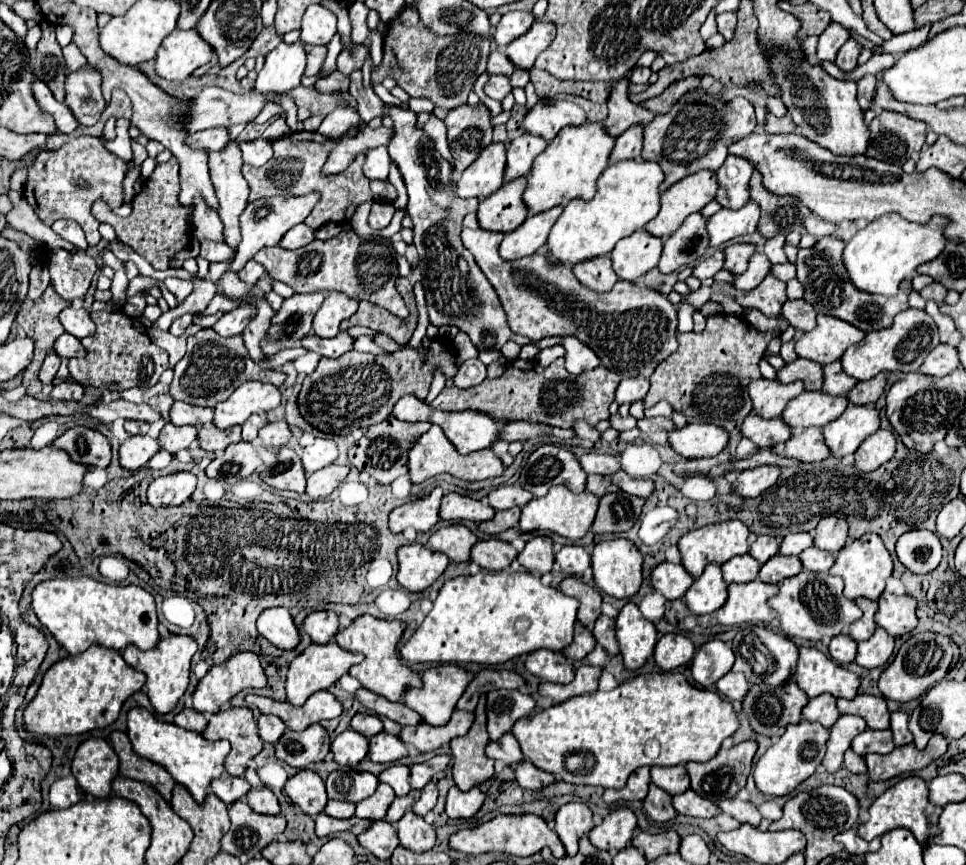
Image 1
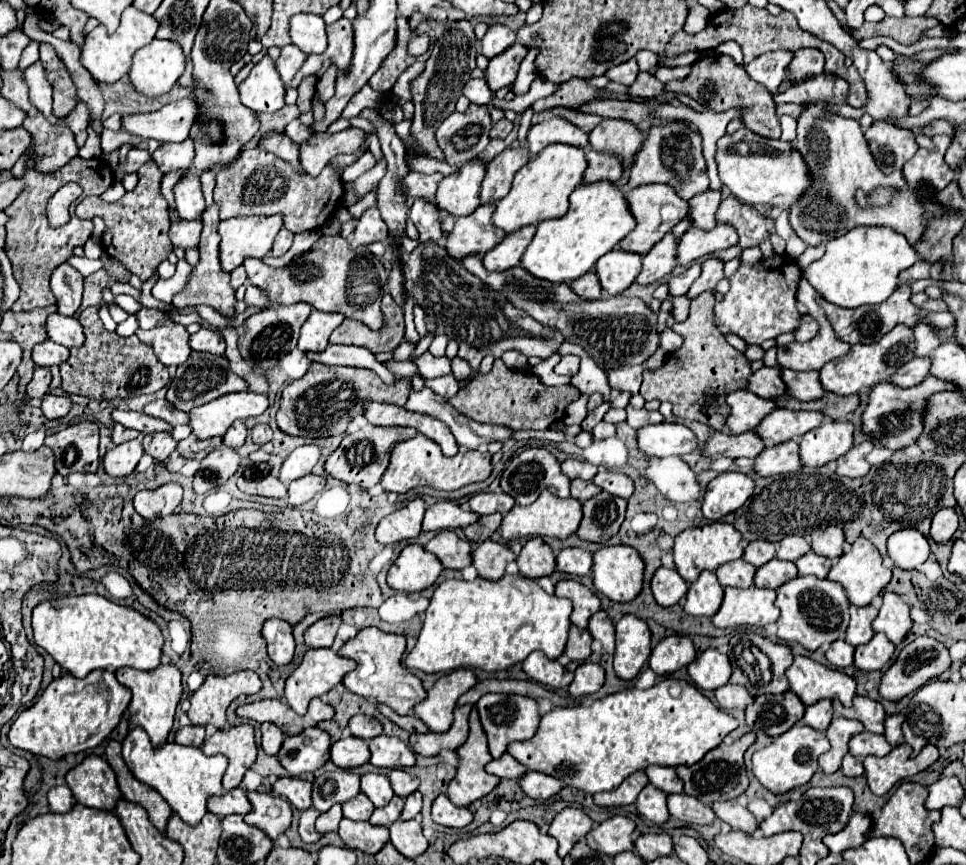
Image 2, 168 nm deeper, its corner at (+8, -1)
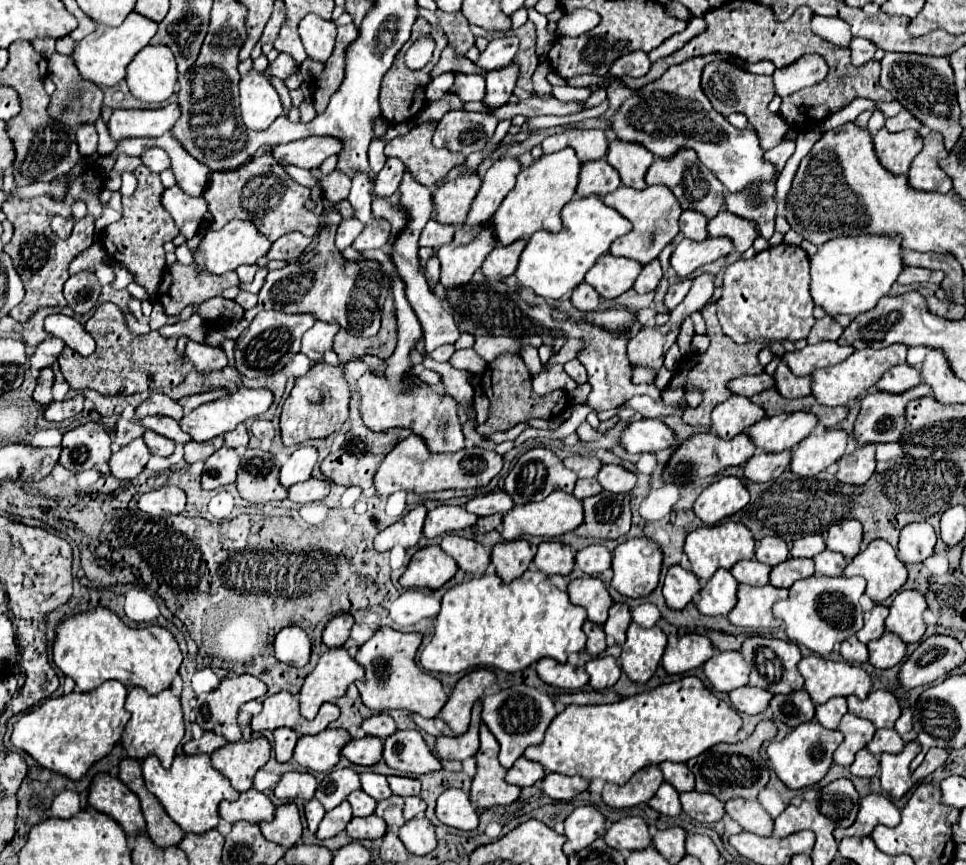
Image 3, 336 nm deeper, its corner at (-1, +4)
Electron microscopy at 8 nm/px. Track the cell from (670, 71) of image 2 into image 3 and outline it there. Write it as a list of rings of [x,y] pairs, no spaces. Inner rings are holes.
[[[726,53],[708,54],[670,66],[658,80],[642,86],[622,102],[612,118],[612,132],[618,140],[640,144],[660,158],[672,158],[678,150],[692,148],[700,162],[716,174],[728,192],[740,192],[754,182],[772,180],[776,176],[776,168],[762,158],[764,150],[758,144],[758,134],[750,128],[734,128],[712,108],[700,88],[700,74],[704,66],[716,60],[729,59],[730,55]]]

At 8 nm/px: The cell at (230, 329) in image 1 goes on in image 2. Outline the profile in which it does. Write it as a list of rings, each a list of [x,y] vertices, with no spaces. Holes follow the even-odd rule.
[[[203,327],[201,331],[191,335],[189,345],[195,351],[209,351],[209,353],[217,353],[217,355],[225,353],[225,339],[217,329]]]

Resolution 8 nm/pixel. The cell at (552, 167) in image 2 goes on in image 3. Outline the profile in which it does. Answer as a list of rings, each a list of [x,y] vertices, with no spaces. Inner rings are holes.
[[[564,148],[554,154],[544,154],[532,166],[524,168],[518,178],[516,186],[508,192],[502,200],[500,208],[492,216],[492,232],[500,246],[508,246],[516,240],[528,240],[538,230],[558,232],[562,230],[560,210],[566,202],[572,200],[574,190],[578,186],[580,174],[580,160],[572,148]]]

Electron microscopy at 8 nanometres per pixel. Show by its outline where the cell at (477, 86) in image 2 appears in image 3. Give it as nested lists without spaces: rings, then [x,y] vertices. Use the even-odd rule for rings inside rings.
[[[458,74],[452,90],[462,102],[480,100],[486,94],[486,82],[484,82],[484,76],[480,74]]]

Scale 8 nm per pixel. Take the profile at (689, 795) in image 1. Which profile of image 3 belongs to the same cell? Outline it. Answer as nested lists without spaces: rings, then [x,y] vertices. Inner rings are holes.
[[[684,792],[680,794],[680,802],[684,812],[694,818],[696,822],[710,824],[724,818],[724,804],[714,794],[702,794],[702,792]]]

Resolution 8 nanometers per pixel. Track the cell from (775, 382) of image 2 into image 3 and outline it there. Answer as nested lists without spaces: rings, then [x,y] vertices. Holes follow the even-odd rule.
[[[760,374],[760,376],[740,376],[740,378],[734,378],[728,382],[728,390],[732,390],[732,394],[738,394],[738,396],[746,396],[746,398],[752,398],[754,394],[766,390],[766,388],[772,388],[774,386],[774,378],[768,376],[768,374]]]

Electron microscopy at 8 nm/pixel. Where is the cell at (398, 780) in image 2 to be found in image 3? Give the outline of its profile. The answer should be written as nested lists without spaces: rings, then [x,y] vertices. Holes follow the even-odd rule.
[[[388,776],[388,784],[392,794],[408,798],[420,794],[420,782],[414,778],[400,778],[400,776]]]

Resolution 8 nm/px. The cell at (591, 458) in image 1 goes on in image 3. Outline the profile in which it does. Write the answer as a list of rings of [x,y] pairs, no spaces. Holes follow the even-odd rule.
[[[570,456],[564,460],[564,466],[574,470],[578,474],[578,478],[594,478],[602,464],[594,456]]]

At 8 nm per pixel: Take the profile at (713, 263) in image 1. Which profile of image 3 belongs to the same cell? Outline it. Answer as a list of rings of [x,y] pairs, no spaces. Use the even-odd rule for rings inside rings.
[[[680,280],[680,282],[672,284],[672,286],[668,288],[666,296],[664,296],[664,306],[666,306],[668,310],[674,310],[674,308],[684,300],[684,296],[686,296],[688,290],[690,290],[690,286],[692,286],[690,280]]]

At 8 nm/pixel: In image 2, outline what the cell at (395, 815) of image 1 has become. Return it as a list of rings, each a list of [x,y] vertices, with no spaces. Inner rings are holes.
[[[395,795],[385,807],[375,809],[369,821],[371,821],[373,825],[385,825],[385,827],[387,827],[387,825],[391,825],[393,821],[399,819],[399,815],[401,815],[401,811],[403,811],[403,805],[405,805],[405,799]]]

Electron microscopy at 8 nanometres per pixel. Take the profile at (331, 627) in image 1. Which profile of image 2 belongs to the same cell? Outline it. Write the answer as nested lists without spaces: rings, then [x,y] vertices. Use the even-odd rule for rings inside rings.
[[[329,615],[329,617],[319,619],[317,623],[313,623],[305,631],[305,643],[309,647],[331,647],[339,625],[341,625],[341,617],[339,615]]]

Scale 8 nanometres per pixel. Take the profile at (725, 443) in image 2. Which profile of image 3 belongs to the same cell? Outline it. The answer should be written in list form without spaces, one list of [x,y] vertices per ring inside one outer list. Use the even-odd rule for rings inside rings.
[[[742,432],[730,440],[722,440],[714,434],[694,434],[690,436],[686,442],[682,442],[672,454],[674,458],[670,456],[668,464],[664,466],[662,470],[662,480],[668,484],[668,482],[678,482],[678,484],[700,484],[704,482],[704,478],[708,476],[716,476],[718,472],[722,472],[724,468],[730,468],[730,466],[740,466],[744,464],[752,454],[756,452],[754,444],[750,442],[750,438]]]

